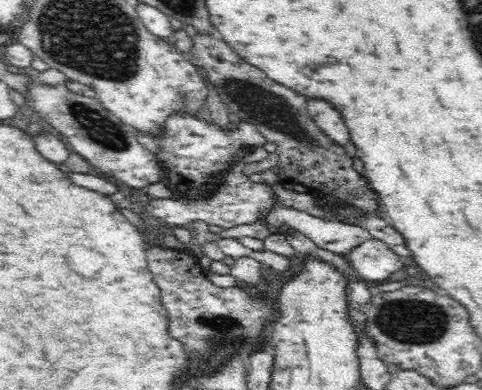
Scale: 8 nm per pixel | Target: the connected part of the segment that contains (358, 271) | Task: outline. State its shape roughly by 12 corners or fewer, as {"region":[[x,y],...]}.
{"region":[[373,237],[344,257],[366,283],[403,267],[399,256]]}

